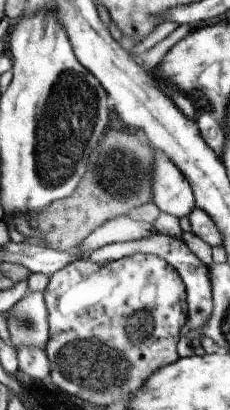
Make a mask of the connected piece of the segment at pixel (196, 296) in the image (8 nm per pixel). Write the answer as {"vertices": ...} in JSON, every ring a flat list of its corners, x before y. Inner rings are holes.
{"vertices":[[153,231,149,235,136,240,127,240,104,245,91,253,87,259,105,265,135,254,151,254,163,258,163,261,166,261,179,273,186,293,186,304,188,307,187,325,189,325,191,331,200,328,202,324,207,321,212,312,212,293,208,268,191,253,180,238,169,237,168,235]]}

